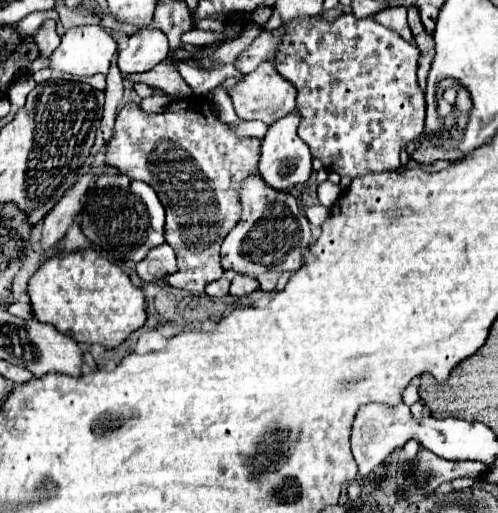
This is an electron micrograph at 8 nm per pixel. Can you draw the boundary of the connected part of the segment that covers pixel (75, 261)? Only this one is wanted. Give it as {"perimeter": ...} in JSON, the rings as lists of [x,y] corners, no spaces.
{"perimeter":[[[92,248],[72,254],[60,252],[46,260],[28,280],[28,296],[40,322],[52,324],[58,332],[72,336],[78,344],[116,348],[146,322],[142,290],[130,282],[126,272]]]}

